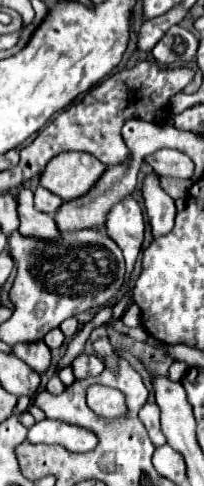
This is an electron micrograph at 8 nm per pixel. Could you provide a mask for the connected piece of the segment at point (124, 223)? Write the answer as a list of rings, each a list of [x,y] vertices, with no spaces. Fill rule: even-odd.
[[[125,198],[117,206],[113,206],[113,210],[107,216],[107,234],[123,250],[127,264],[124,285],[127,285],[145,238],[145,216],[137,200]]]

